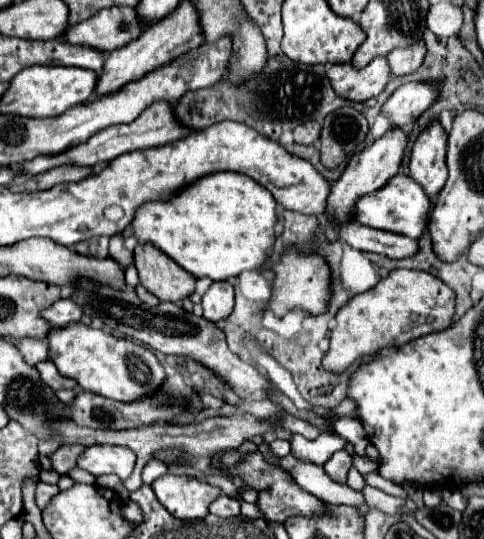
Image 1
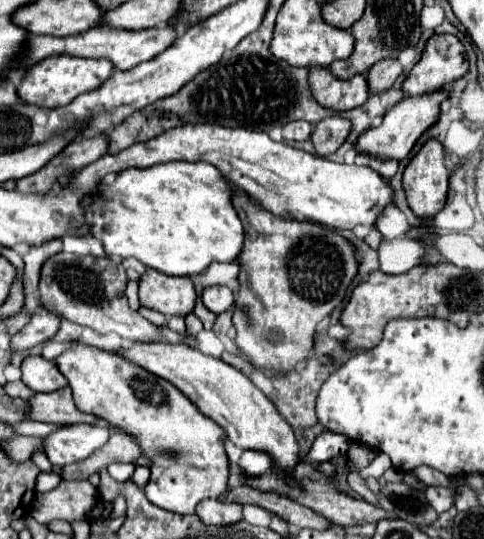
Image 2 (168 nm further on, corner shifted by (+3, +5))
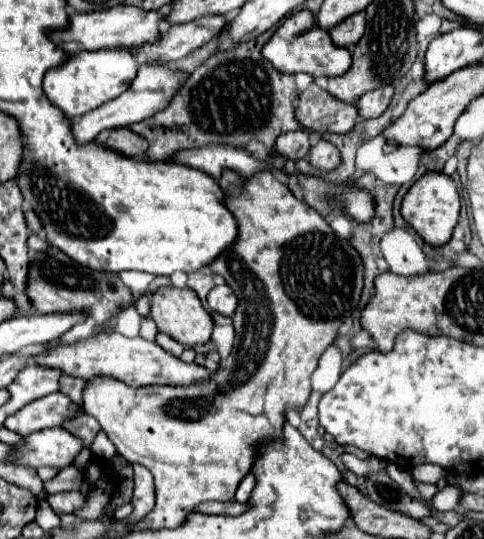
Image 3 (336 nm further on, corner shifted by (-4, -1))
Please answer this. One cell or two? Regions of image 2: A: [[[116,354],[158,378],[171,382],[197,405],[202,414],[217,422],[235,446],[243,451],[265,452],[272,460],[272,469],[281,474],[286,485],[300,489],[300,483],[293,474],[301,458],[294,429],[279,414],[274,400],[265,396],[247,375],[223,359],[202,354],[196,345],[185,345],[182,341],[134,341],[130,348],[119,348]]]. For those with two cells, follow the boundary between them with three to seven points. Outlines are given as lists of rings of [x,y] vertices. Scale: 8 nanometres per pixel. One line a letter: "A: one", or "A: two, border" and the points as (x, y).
A: one

